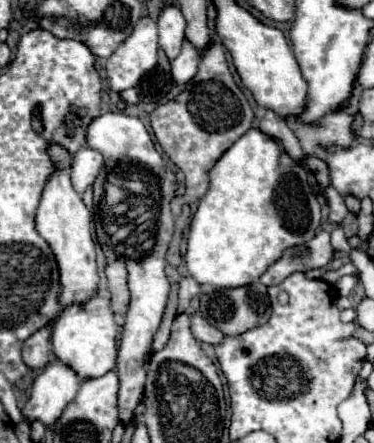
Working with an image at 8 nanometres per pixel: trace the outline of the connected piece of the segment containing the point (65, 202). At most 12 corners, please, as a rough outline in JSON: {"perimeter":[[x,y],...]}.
{"perimeter":[[59,145],[37,209],[37,233],[57,259],[59,305],[97,291],[91,213]]}

